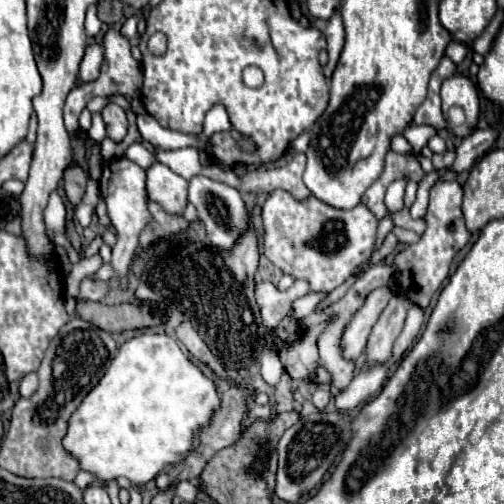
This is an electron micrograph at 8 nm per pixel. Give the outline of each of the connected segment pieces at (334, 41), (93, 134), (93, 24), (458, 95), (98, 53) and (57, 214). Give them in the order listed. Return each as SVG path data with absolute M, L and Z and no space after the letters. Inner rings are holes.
M335 12L335 16L329 20L327 28L325 28L325 36L327 36L327 52L329 52L329 64L325 66L325 76L329 78L335 70L335 64L339 60L339 54L343 50L343 42L345 42L345 34L343 34L343 22L341 22L341 14Z
M100 113L92 114L92 125L87 133L96 142L102 142L105 139L106 127Z
M95 4L87 10L87 20L85 20L85 30L89 36L97 36L101 32L101 20L97 18L97 12L95 12Z
M455 74L453 78L447 78L441 86L441 100L443 100L443 112L447 112L451 106L461 106L465 110L465 124L461 126L449 126L451 132L459 138L467 138L475 128L479 120L479 92L473 86L473 82L465 76Z
M89 44L81 62L81 70L79 70L79 78L83 82L93 82L99 76L103 64L103 46L101 44Z
M57 192L51 194L43 216L49 236L53 236L53 232L65 232L65 204Z

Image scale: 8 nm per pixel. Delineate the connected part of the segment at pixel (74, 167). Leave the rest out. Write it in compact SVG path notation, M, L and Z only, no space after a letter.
M69 164L63 172L65 180L65 194L71 204L79 204L83 194L85 194L85 184L87 184L87 174L79 164Z

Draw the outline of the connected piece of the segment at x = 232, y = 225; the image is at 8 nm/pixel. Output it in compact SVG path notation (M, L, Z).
M193 176L189 180L189 202L195 204L199 220L205 224L207 238L211 240L211 244L221 250L233 248L239 234L245 230L245 226L249 222L249 212L247 212L247 206L243 202L239 190L235 190L223 182L213 182L207 176Z

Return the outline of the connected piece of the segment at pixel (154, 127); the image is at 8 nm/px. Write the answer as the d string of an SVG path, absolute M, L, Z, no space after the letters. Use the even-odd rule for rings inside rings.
M149 114L137 116L137 130L145 142L149 142L151 146L161 148L161 150L177 150L177 148L185 148L185 146L195 146L197 150L203 150L207 138L209 138L207 134L193 138L193 136L163 128Z

